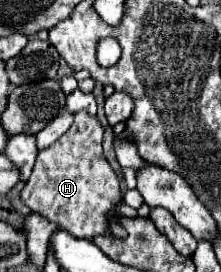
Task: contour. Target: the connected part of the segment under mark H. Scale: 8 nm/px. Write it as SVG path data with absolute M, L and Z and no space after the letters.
M78 112L74 116L74 124L70 126L70 130L60 136L52 146L44 148L38 152L32 176L28 178L28 182L22 188L22 202L36 214L48 218L50 222L58 224L62 230L70 232L74 238L86 238L86 240L94 240L100 234L110 232L114 238L126 238L128 232L124 230L124 226L120 224L120 214L116 212L118 206L122 204L122 194L120 194L120 178L116 176L116 172L112 170L112 166L108 164L108 160L104 158L102 152L102 126L96 120L96 116L88 116L86 112Z

